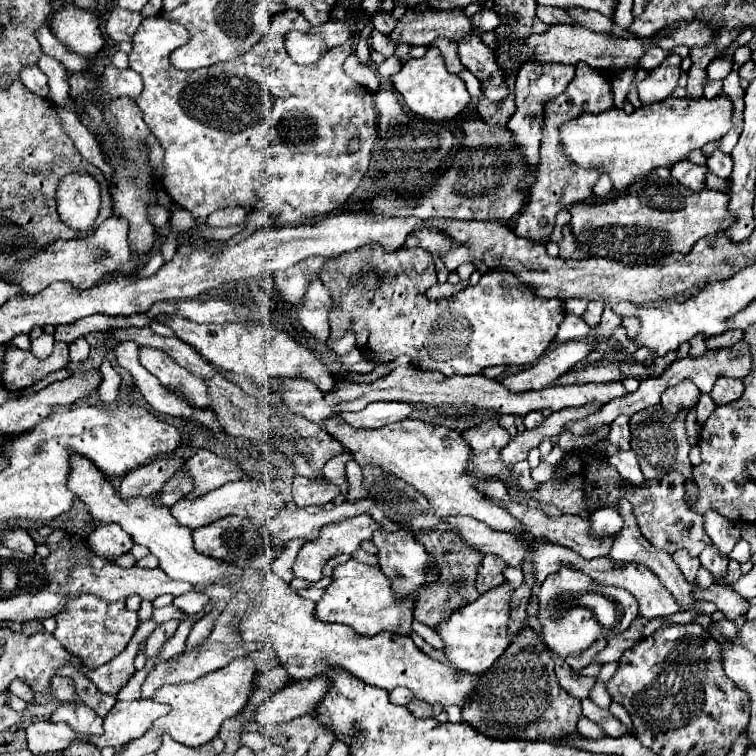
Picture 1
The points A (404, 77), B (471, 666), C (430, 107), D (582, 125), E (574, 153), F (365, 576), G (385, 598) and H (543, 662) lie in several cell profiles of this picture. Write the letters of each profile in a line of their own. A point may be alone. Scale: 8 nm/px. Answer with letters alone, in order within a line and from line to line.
A C
B
D E
F G
H

